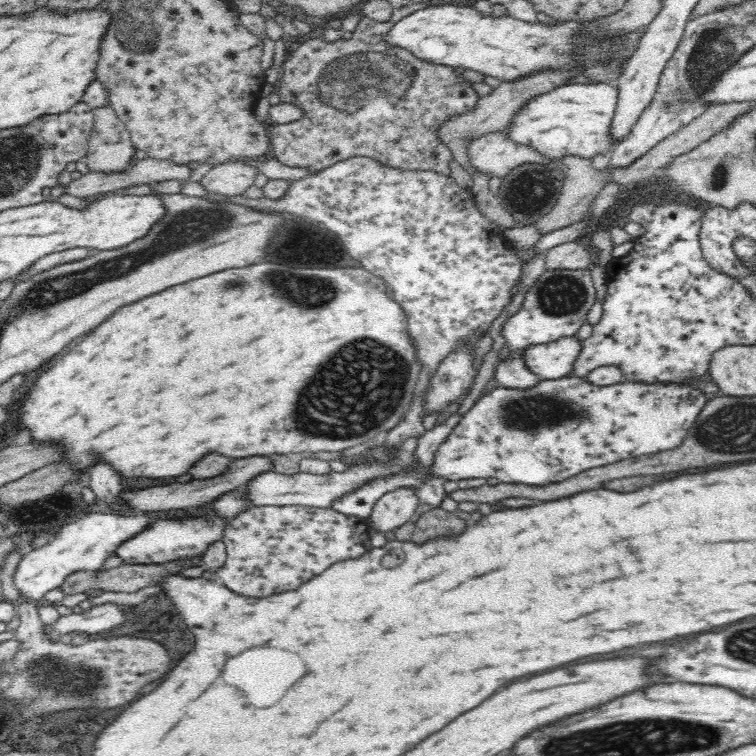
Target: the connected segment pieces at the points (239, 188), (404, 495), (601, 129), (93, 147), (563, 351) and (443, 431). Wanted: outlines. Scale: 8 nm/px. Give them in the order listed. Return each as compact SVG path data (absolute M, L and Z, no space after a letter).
M244 161L224 163L212 167L200 184L213 194L241 196L254 185L260 173L258 167Z
M412 488L394 490L390 494L384 494L383 498L376 502L371 512L371 530L376 532L394 532L400 526L404 526L414 516L419 499Z
M566 83L526 102L526 106L516 114L508 129L515 142L530 146L545 157L557 161L564 155L591 159L598 154L606 154L622 142L615 140L615 136L612 135L612 122L616 116L618 98L620 90L616 84Z
M111 106L94 109L94 126L89 137L89 152L83 159L89 172L120 174L135 162L131 132Z
M577 336L560 338L546 344L528 345L519 358L533 376L542 380L556 380L571 376L581 341Z
M458 412L447 414L432 429L427 430L421 437L417 438L415 458L418 462L426 467L432 462L435 450L449 434L452 434L452 430L460 422L463 415Z

